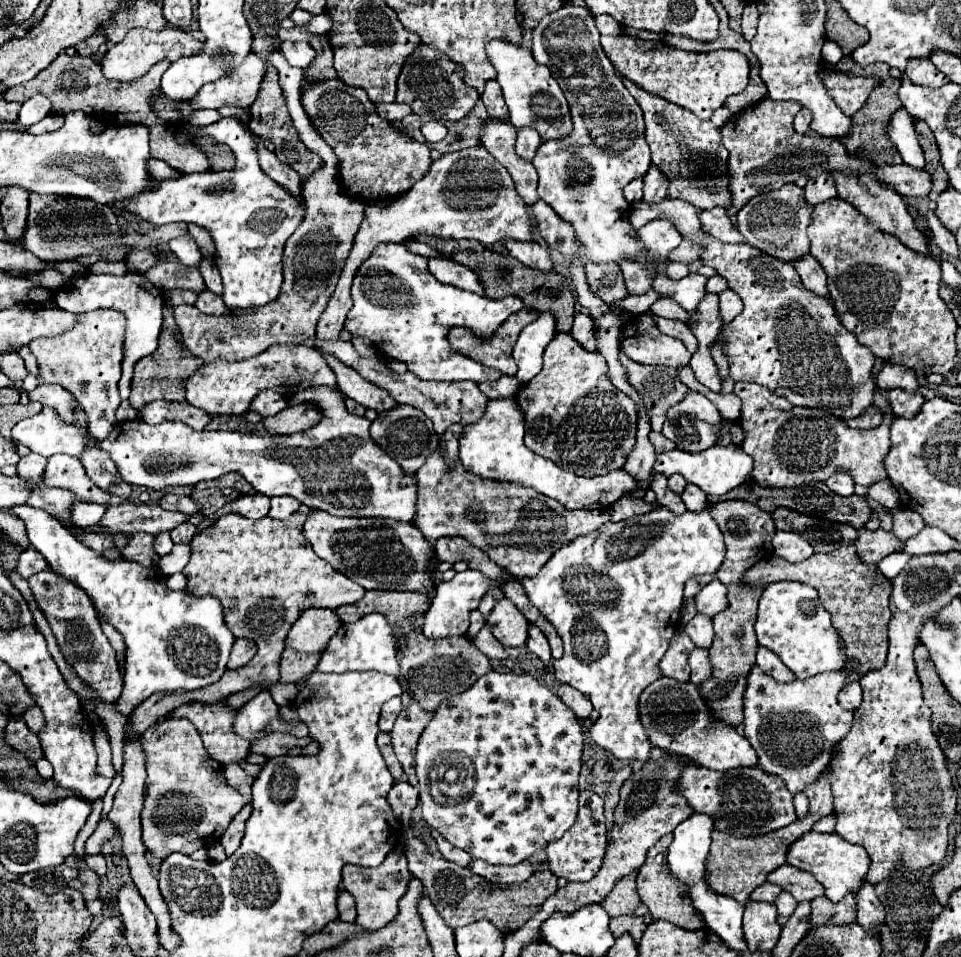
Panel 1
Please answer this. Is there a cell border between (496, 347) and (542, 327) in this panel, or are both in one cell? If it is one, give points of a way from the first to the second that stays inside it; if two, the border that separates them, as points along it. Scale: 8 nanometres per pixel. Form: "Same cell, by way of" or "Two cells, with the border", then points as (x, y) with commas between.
Two cells, with the border (516, 376), (517, 363), (512, 355), (514, 345), (516, 345), (522, 329), (532, 323), (532, 321), (536, 321), (539, 314)

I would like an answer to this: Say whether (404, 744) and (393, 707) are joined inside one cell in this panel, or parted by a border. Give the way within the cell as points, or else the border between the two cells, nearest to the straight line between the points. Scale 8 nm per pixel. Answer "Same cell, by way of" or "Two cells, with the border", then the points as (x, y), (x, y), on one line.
Two cells, with the border (390, 734), (392, 732), (394, 723), (396, 722), (398, 715), (403, 711), (403, 708)

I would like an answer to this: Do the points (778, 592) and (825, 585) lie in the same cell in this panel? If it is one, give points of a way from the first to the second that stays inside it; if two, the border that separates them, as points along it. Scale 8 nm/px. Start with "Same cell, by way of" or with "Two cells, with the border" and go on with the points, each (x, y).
Two cells, with the border (764, 588), (770, 585), (770, 583), (787, 580), (810, 585), (810, 587), (816, 589), (822, 605), (832, 616), (832, 624)

